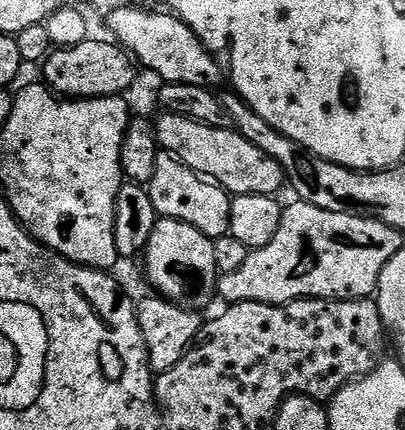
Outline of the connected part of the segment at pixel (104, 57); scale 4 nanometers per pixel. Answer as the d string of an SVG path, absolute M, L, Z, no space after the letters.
M90 37L86 41L82 41L73 47L61 47L53 50L42 64L45 81L48 82L58 94L68 95L64 97L67 97L69 100L101 99L107 95L123 96L125 93L128 93L124 91L131 89L132 82L136 79L137 68L123 47L112 41L107 42L108 43L103 43L102 40L96 39L96 37Z

